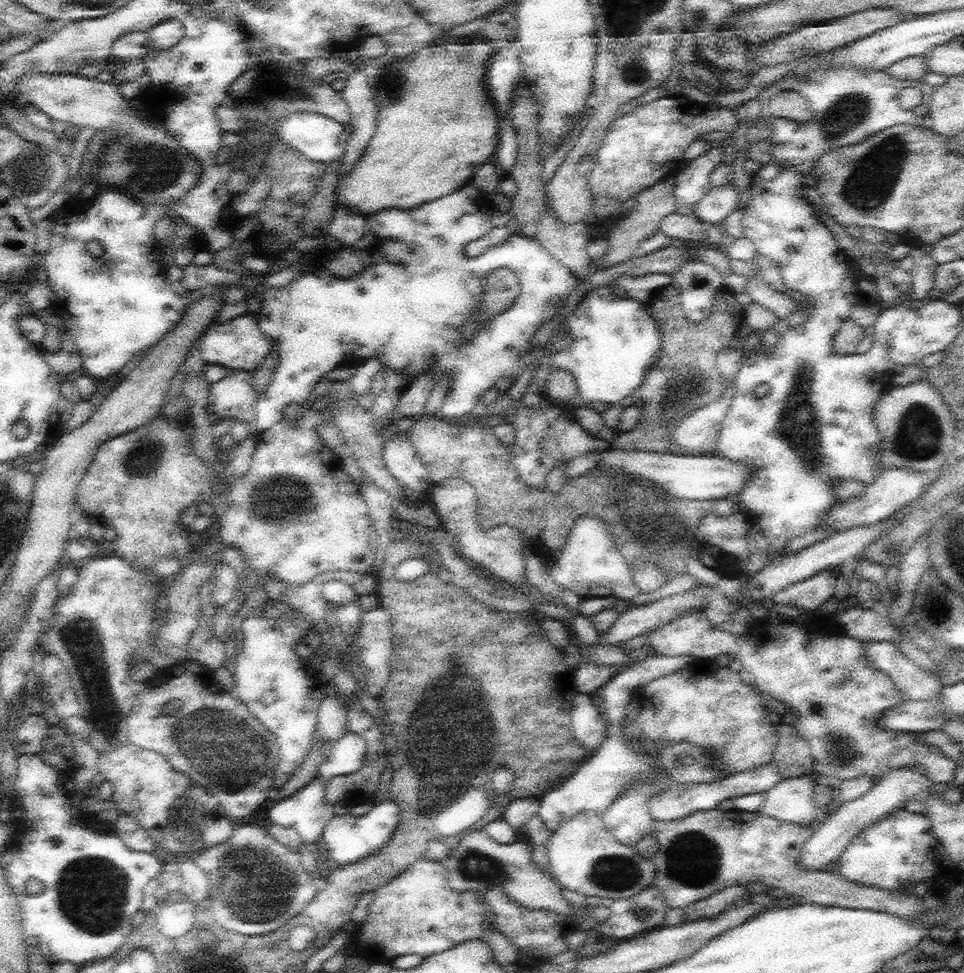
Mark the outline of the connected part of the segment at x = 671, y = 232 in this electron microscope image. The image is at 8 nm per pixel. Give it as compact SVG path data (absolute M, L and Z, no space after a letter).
M674 212L669 214L661 223L659 232L668 236L668 238L680 238L680 240L707 241L708 222L699 219L697 213L692 215L680 214Z

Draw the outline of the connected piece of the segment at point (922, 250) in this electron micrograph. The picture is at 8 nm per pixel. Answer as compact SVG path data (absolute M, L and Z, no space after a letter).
M933 245L920 246L910 252L916 262L916 268L911 272L914 300L928 301L929 292L935 288L934 277L939 265L932 252Z

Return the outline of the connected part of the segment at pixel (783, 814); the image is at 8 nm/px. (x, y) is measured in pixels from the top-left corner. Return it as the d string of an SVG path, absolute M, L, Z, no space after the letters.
M815 774L782 780L767 790L761 811L780 821L808 826L814 824L819 808L814 803Z

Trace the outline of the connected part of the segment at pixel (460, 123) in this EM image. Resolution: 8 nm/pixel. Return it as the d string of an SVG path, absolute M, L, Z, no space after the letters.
M460 31L444 32L437 38L433 47L417 50L409 58L398 59L392 64L388 64L386 68L382 68L382 72L378 76L378 82L375 85L375 99L379 106L376 132L356 166L349 174L340 177L334 206L344 205L365 215L377 213L379 210L384 209L413 209L415 206L422 206L427 202L448 196L474 181L474 173L497 151L499 144L499 114L490 92L488 92L485 79L492 54L495 51L494 45L485 36L474 35L469 37L468 35L463 36Z

